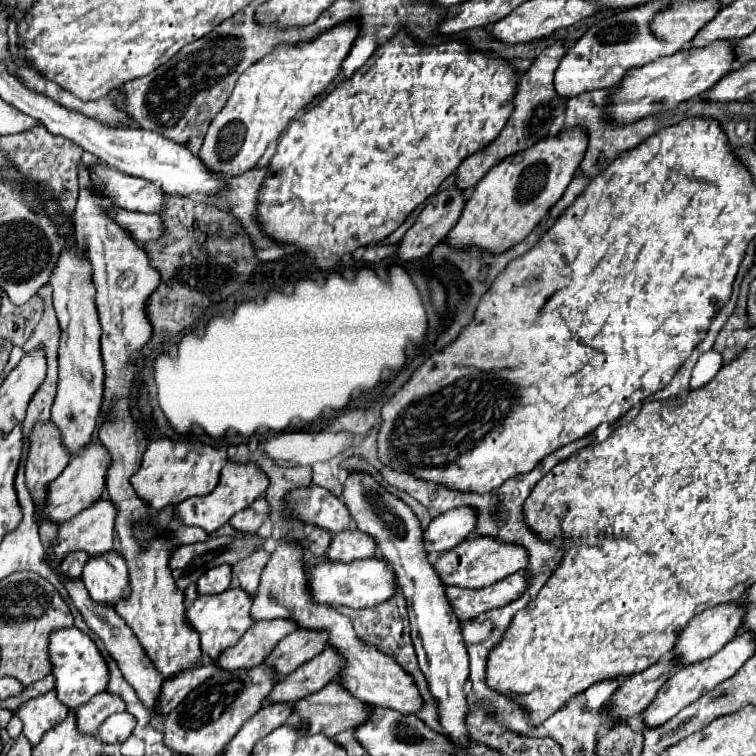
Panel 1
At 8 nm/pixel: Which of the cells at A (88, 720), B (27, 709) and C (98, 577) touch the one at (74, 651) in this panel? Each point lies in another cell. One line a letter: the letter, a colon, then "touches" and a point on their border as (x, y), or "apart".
A: touches (89, 701)
B: touches (60, 701)
C: apart

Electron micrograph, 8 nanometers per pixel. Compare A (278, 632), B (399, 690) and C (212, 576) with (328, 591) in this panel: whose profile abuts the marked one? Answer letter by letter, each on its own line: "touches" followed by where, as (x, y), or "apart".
A: apart
B: touches (310, 592)
C: apart

